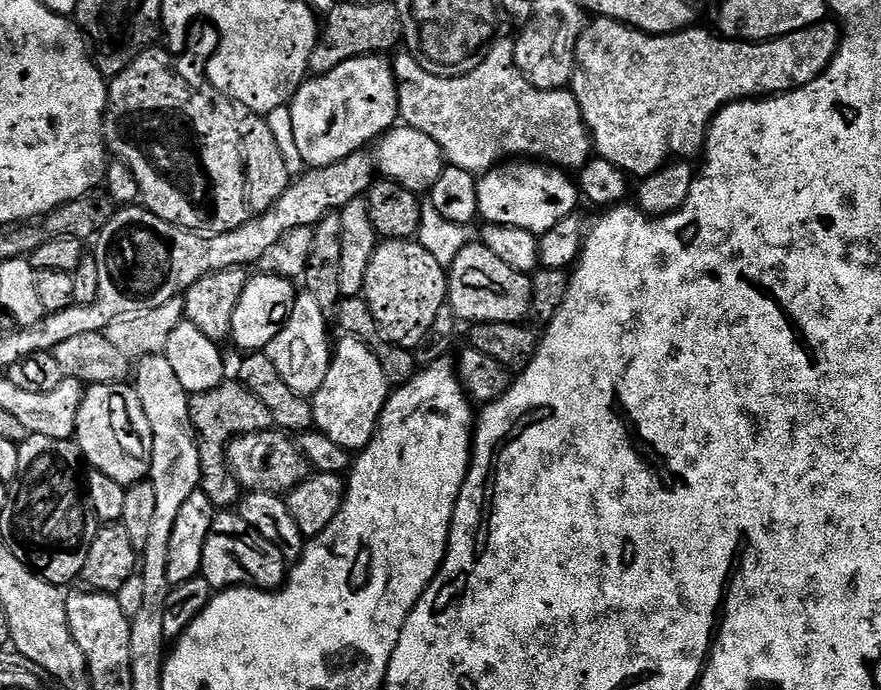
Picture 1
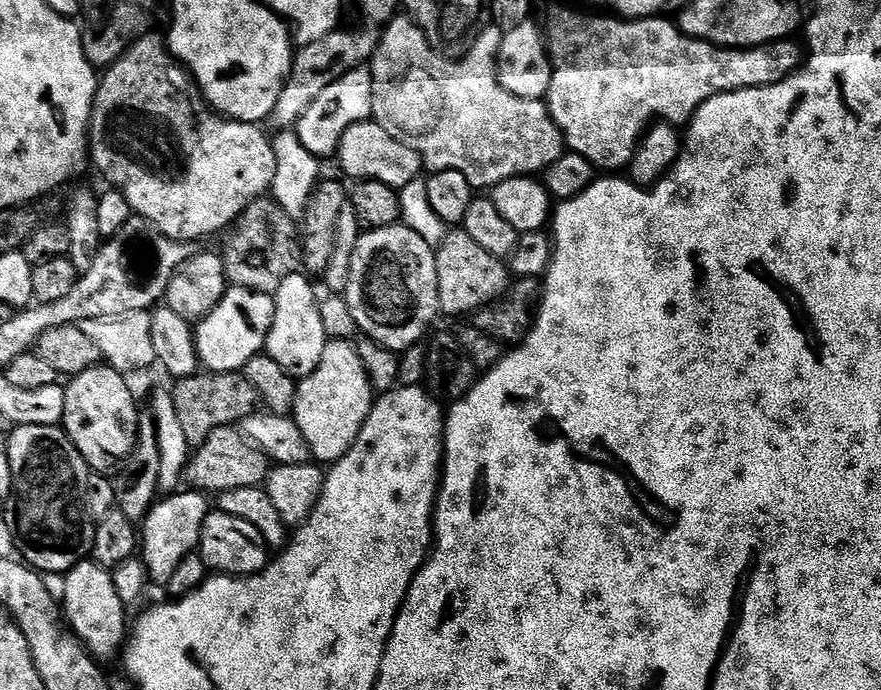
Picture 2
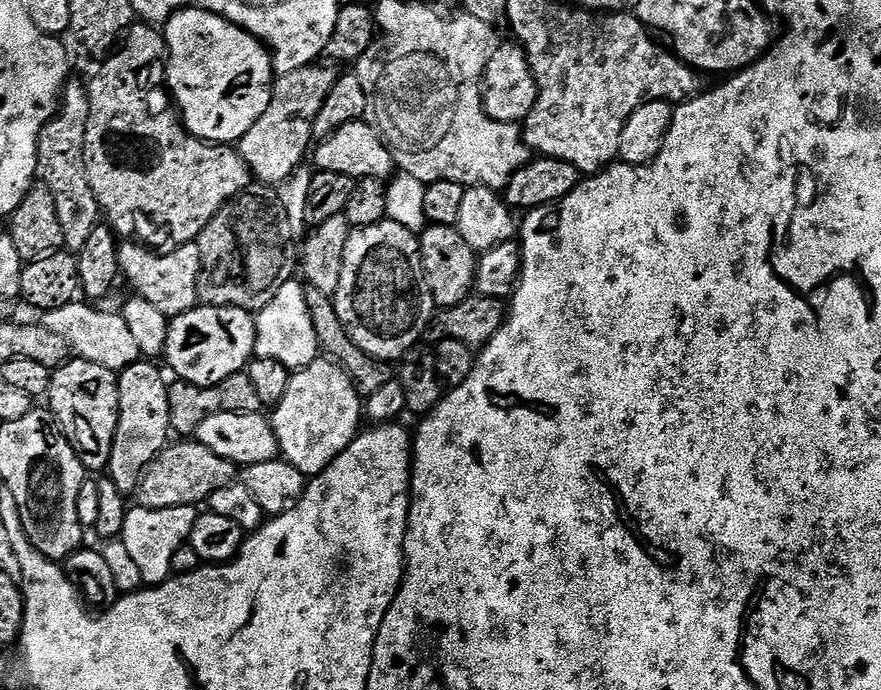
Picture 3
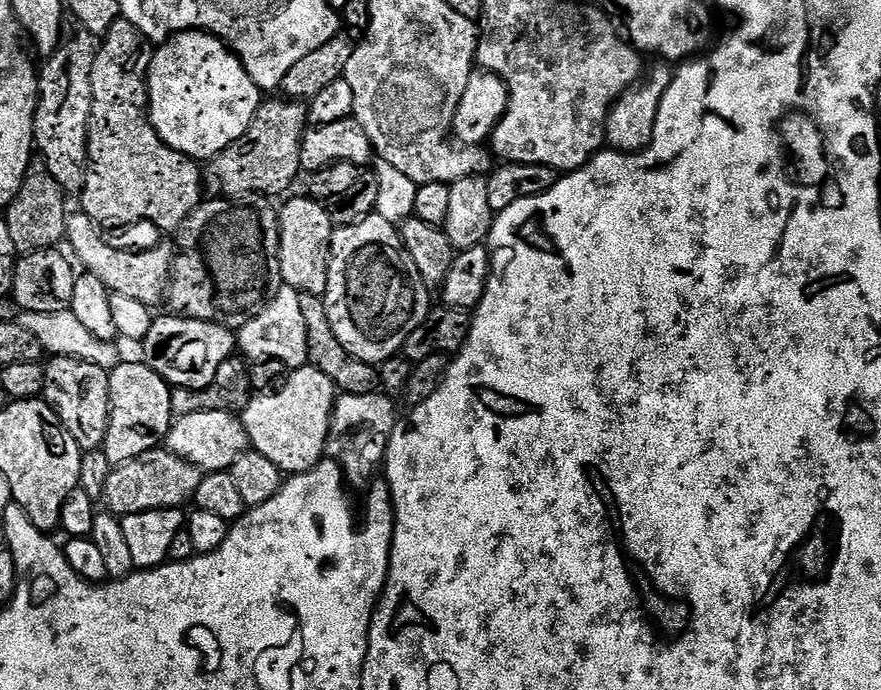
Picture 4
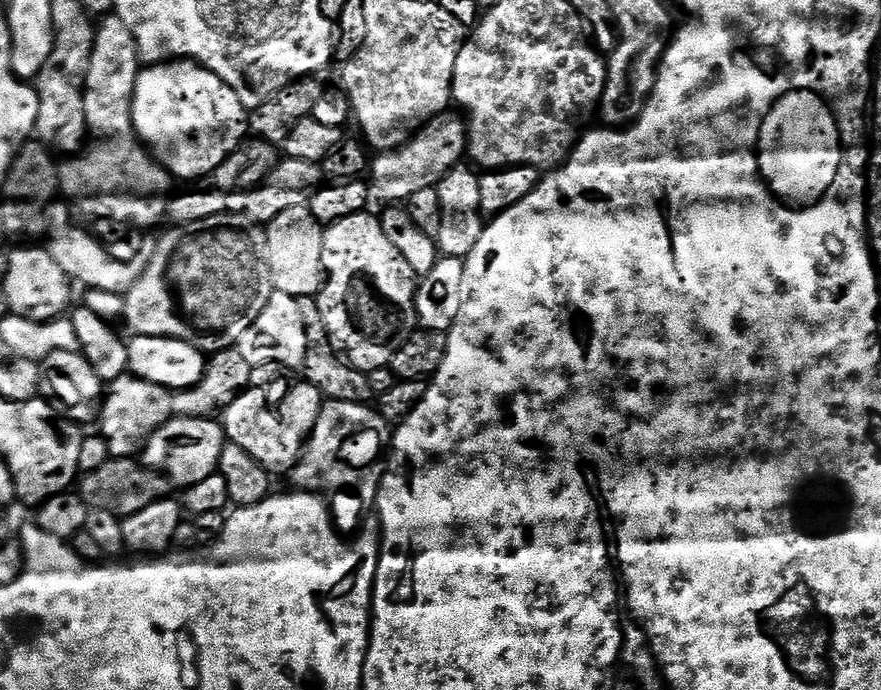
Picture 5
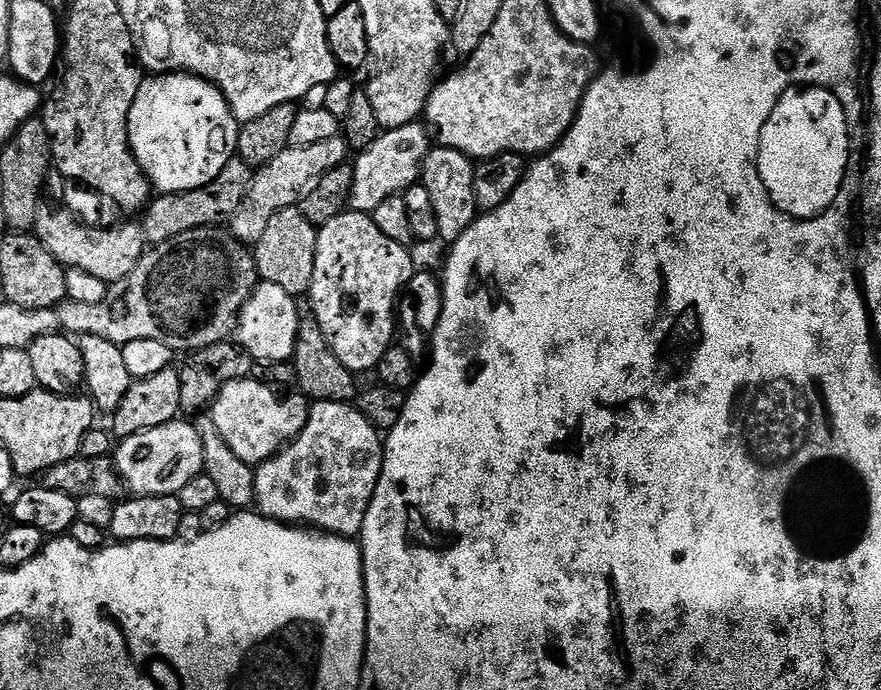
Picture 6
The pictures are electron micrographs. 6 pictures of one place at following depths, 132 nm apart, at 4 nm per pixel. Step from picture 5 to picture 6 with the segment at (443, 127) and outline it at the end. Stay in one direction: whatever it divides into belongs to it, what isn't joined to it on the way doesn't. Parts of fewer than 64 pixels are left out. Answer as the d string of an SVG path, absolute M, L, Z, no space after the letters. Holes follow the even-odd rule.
M413 122L401 128L381 131L376 141L355 157L350 195L351 211L371 214L378 206L382 206L382 202L386 202L386 198L403 194L421 179L422 165L430 151L430 134L425 125L421 124Z

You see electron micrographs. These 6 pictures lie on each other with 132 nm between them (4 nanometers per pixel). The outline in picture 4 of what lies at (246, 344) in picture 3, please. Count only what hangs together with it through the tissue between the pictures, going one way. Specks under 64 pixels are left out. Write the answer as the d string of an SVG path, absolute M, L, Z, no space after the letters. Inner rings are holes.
M157 315L150 326L150 334L142 341L143 363L178 388L205 388L214 382L222 362L233 359L238 348L238 336L224 324L188 320L184 316Z

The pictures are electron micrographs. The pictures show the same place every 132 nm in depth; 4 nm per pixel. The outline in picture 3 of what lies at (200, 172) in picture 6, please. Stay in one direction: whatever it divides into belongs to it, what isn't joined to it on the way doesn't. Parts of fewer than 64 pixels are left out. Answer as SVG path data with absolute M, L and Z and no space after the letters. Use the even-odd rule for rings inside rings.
M181 8L180 11L174 13L168 20L163 21L162 31L164 41L168 44L166 53L168 84L166 83L166 88L174 101L175 107L178 109L178 115L184 127L188 129L192 136L196 136L200 140L206 140L210 144L235 145L248 133L250 126L254 126L254 122L258 122L258 118L262 118L262 114L266 114L266 106L270 106L272 85L274 83L274 60L270 55L269 49L261 41L257 40L255 36L250 35L246 29L240 28L236 24L231 24L225 16L208 12L205 8Z

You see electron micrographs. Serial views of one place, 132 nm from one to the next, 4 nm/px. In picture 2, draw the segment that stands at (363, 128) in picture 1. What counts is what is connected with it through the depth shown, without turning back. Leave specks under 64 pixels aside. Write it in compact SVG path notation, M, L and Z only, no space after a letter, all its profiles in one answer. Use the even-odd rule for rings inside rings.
M356 66L314 98L310 110L306 110L294 131L301 146L310 154L319 158L335 157L340 147L340 135L363 120L372 120L372 74L367 67Z

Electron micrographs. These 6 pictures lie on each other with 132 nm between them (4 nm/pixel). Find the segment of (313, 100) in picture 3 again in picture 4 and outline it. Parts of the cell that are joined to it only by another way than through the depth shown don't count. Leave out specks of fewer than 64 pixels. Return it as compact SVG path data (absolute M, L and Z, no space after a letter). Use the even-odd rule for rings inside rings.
M279 99L272 100L269 104L268 101L261 103L256 112L256 117L252 119L251 126L246 130L246 134L234 141L229 148L212 157L206 168L206 184L211 191L212 188L216 191L213 193L224 198L249 194L269 198L277 198L276 196L280 195L283 197L285 195L283 192L295 182L296 175L301 175L300 151L302 150L304 133L310 124L308 119L309 105L298 100Z

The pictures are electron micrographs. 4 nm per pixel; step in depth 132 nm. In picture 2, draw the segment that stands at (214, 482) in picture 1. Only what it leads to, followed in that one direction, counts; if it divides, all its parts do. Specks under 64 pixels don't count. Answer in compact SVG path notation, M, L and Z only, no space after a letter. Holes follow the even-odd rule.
M240 372L185 376L177 379L175 384L171 394L178 410L178 422L182 422L182 430L192 446L204 444L214 430L239 425L248 416L257 415L262 408L258 390L254 390L254 386L250 386L248 379Z

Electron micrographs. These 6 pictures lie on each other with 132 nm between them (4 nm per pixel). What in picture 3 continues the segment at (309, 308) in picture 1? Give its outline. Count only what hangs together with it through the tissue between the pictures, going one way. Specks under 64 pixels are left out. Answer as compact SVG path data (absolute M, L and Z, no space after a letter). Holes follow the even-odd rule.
M285 279L265 308L256 316L256 356L268 356L289 370L310 366L321 355L320 339L306 302L305 285L299 279Z

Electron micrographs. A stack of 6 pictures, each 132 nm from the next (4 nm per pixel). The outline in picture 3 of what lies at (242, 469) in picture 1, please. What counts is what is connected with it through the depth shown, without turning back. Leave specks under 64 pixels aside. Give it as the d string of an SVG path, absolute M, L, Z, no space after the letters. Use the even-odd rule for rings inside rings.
M199 442L169 443L168 447L154 458L140 483L138 504L142 508L169 508L170 506L203 505L222 486L237 483L238 468L226 458L214 454Z

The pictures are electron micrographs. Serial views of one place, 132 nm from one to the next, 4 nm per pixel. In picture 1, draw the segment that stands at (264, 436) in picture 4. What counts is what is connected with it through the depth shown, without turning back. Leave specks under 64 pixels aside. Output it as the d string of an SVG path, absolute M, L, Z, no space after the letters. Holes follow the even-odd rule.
M347 334L339 338L341 340L337 344L335 341L328 361L326 382L322 382L316 395L311 397L312 413L320 433L330 438L330 442L356 454L372 441L372 435L376 433L384 403L390 395L390 385L382 370L382 362L378 362L366 342Z

